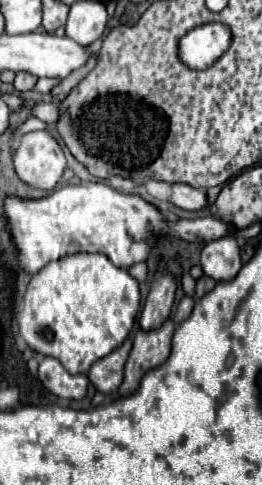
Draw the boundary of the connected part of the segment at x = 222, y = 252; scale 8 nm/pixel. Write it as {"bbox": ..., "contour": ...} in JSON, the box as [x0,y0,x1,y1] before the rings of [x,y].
{"bbox":[200,236,240,282],"contour":[[[224,236],[208,242],[202,248],[200,264],[204,268],[204,274],[214,278],[216,282],[232,280],[232,276],[236,276],[236,272],[240,270],[240,248],[236,238]]]}

